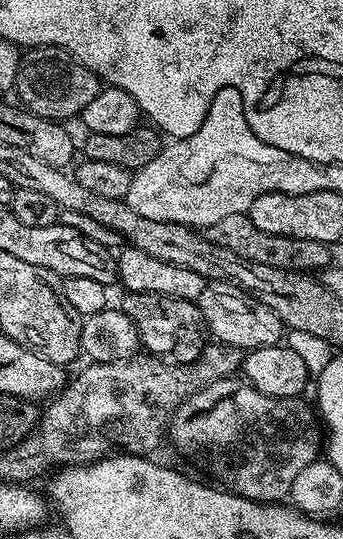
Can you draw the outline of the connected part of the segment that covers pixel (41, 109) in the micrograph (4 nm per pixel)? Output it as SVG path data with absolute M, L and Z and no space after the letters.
M30 47L21 56L16 98L20 106L33 115L58 121L76 120L88 103L95 98L95 93L102 89L102 80L87 65L83 65L70 52L61 47Z

